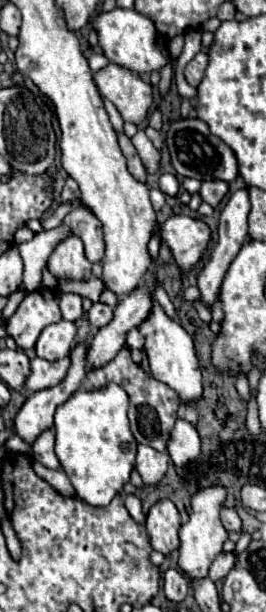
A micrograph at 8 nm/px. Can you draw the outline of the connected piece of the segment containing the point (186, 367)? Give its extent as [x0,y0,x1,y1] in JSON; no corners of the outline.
[137,299,203,403]

